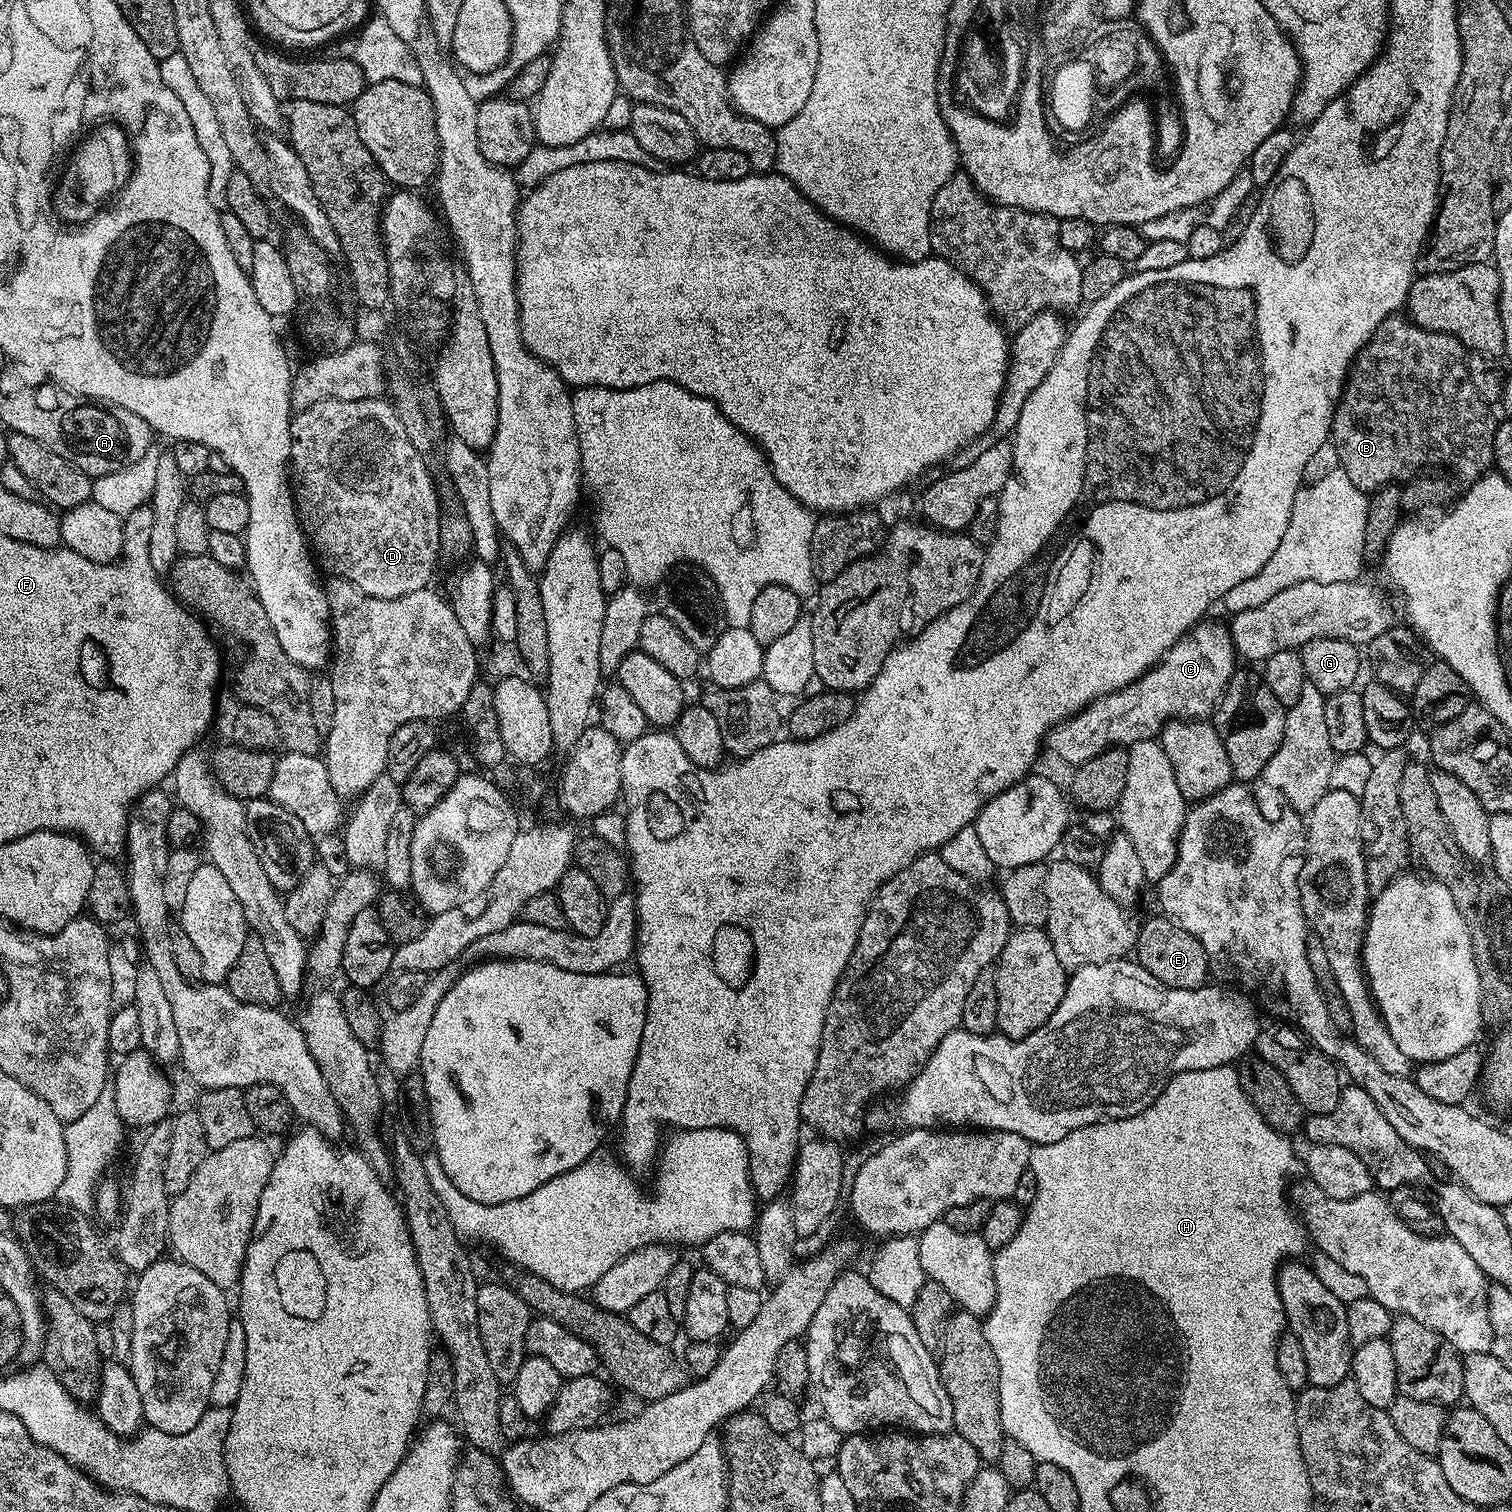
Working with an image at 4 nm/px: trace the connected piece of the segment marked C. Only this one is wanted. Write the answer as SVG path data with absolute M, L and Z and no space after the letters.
M1201 622L1192 631L1184 633L1174 647L1160 657L1160 662L1147 674L1138 677L1133 684L1128 684L1122 690L1106 694L1089 704L1080 712L1076 712L1069 720L1056 725L1046 737L1046 748L1060 760L1065 760L1071 766L1079 766L1090 762L1098 754L1108 748L1131 746L1143 740L1154 740L1170 720L1198 720L1208 718L1216 711L1216 705L1224 696L1232 675L1238 671L1236 647L1232 641L1229 625L1208 624Z

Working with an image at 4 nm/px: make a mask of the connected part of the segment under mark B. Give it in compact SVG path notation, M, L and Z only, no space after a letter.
M1404 314L1387 316L1378 326L1378 330L1374 330L1374 334L1366 342L1366 346L1362 346L1362 350L1353 360L1351 368L1348 369L1348 378L1344 382L1344 393L1336 401L1336 413L1332 419L1330 433L1330 442L1338 450L1340 467L1343 468L1346 478L1350 478L1350 482L1354 482L1354 486L1358 486L1358 490L1362 490L1365 494L1371 494L1387 484L1407 482L1428 469L1448 469L1463 482L1475 482L1483 476L1489 475L1494 464L1492 443L1498 420L1497 417L1492 417L1493 409L1490 405L1481 398L1478 390L1474 390L1474 382L1470 382L1468 358L1469 353L1466 351L1464 343L1458 338L1454 338L1448 332L1426 330Z

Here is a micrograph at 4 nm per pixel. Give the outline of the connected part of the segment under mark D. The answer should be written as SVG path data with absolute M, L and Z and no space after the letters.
M323 400L293 415L290 434L290 483L296 497L296 513L319 567L378 598L398 598L429 587L436 572L436 559L442 556L440 500L428 473L429 465L414 450L389 401Z

